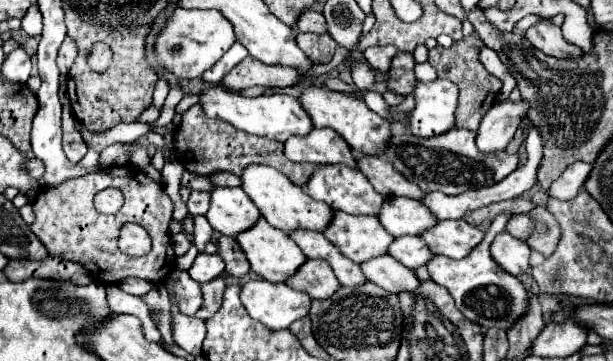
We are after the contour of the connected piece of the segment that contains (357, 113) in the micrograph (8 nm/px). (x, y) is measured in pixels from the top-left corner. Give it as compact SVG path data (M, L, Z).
M308 86L302 90L302 94L298 96L300 106L310 114L310 120L314 124L314 128L332 128L336 130L348 144L352 150L356 150L358 154L380 154L380 150L384 148L384 142L390 138L390 124L378 116L376 112L372 112L362 98L356 98L352 94L344 94L344 92L334 92L326 86Z

